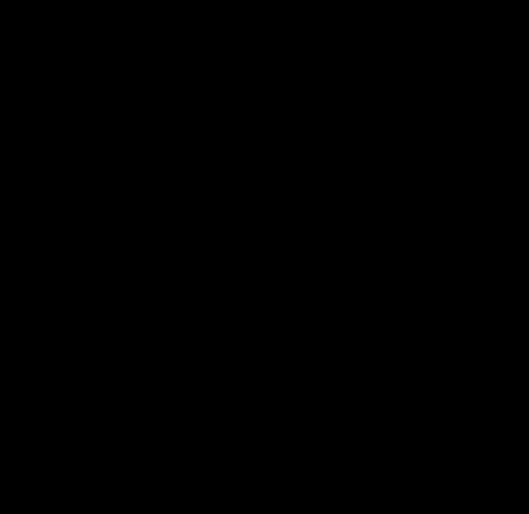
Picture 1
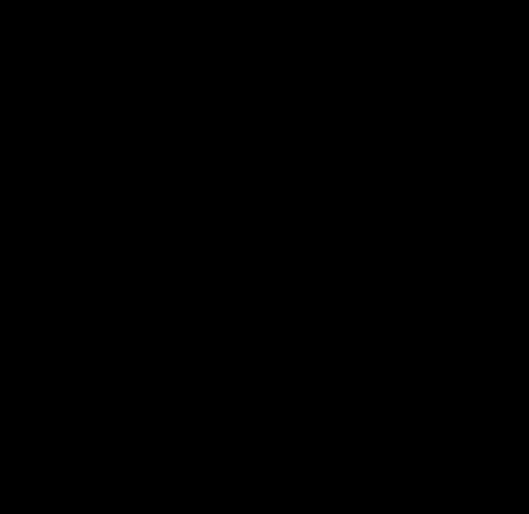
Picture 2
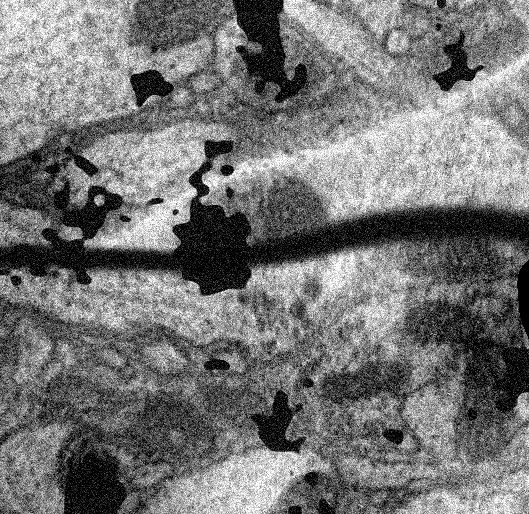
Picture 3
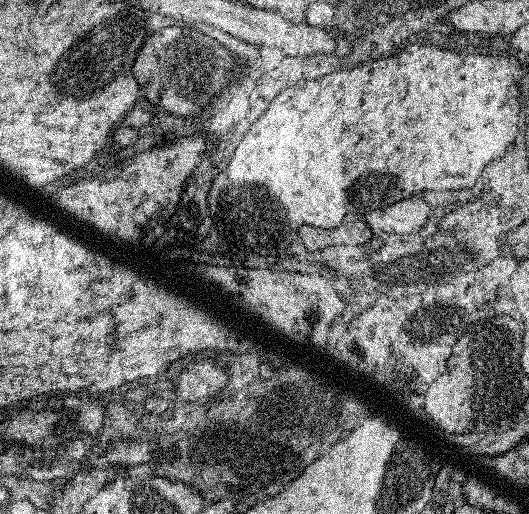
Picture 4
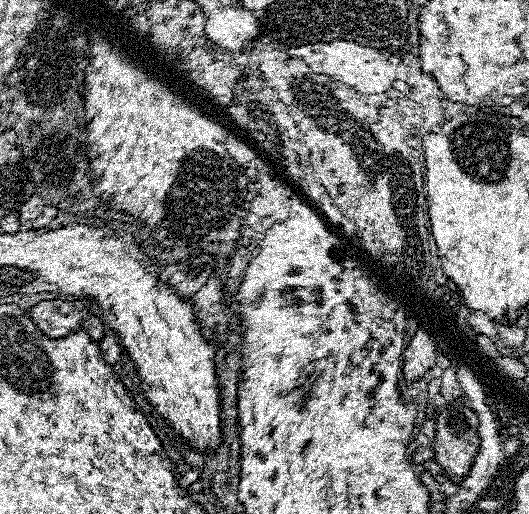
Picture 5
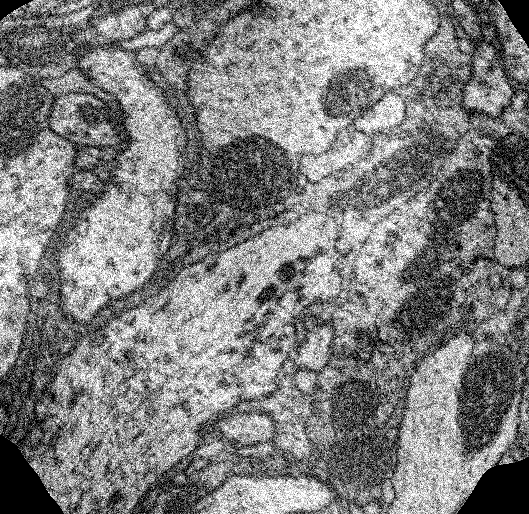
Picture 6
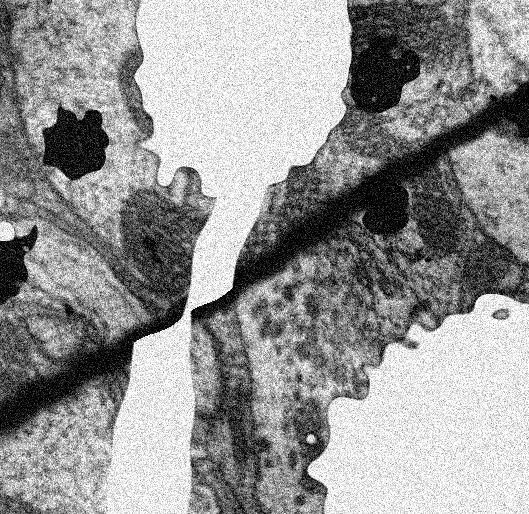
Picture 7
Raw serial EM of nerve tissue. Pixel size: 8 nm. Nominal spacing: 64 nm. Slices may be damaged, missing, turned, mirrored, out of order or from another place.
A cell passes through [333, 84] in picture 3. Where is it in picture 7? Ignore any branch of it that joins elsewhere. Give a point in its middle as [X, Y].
[56, 339]

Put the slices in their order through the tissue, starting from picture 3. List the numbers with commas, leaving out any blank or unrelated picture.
3, 4, 6, 5, 7

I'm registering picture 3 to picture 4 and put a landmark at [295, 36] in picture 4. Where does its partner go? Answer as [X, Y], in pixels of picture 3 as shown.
[369, 59]

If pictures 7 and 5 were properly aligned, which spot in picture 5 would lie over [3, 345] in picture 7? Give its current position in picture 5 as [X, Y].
[6, 329]

